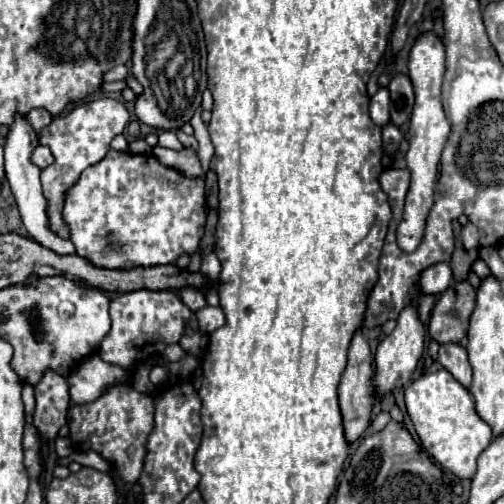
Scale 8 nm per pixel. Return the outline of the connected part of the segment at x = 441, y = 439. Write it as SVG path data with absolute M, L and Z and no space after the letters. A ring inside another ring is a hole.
M436 369L418 377L406 389L406 409L424 449L456 477L472 479L478 455L494 437L490 425L476 413L472 395L446 369Z

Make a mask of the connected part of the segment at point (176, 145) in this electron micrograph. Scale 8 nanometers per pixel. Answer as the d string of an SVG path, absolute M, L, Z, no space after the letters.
M160 131L158 133L158 147L170 147L170 149L182 149L182 143L178 141L174 131Z

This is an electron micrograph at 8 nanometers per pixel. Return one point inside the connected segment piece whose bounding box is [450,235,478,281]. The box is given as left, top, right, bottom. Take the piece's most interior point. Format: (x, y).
(462, 259)

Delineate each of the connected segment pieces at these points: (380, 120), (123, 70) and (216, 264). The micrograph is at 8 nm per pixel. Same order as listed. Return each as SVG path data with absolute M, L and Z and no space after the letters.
M380 87L376 95L370 99L370 117L380 127L388 123L388 101L390 101L388 87Z
M118 65L118 67L114 67L112 71L108 71L106 75L104 75L104 79L106 81L126 81L126 77L130 77L132 73L130 73L130 69L126 67L126 65Z
M208 253L208 255L204 257L200 271L202 271L208 279L212 279L212 281L218 279L218 275L220 275L220 271L222 271L222 263L220 263L220 259L216 257L216 253Z

